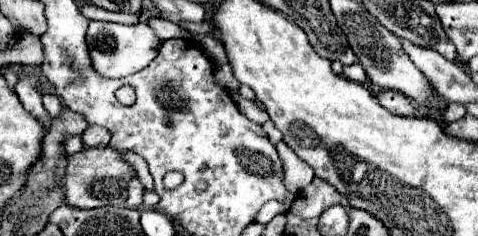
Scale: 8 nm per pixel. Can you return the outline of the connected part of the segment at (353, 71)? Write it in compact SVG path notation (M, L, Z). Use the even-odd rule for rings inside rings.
M355 62L355 64L351 64L351 66L345 66L343 76L349 78L349 80L355 80L355 82L359 82L359 84L369 82L369 78L365 78L365 70L359 66L359 62Z

